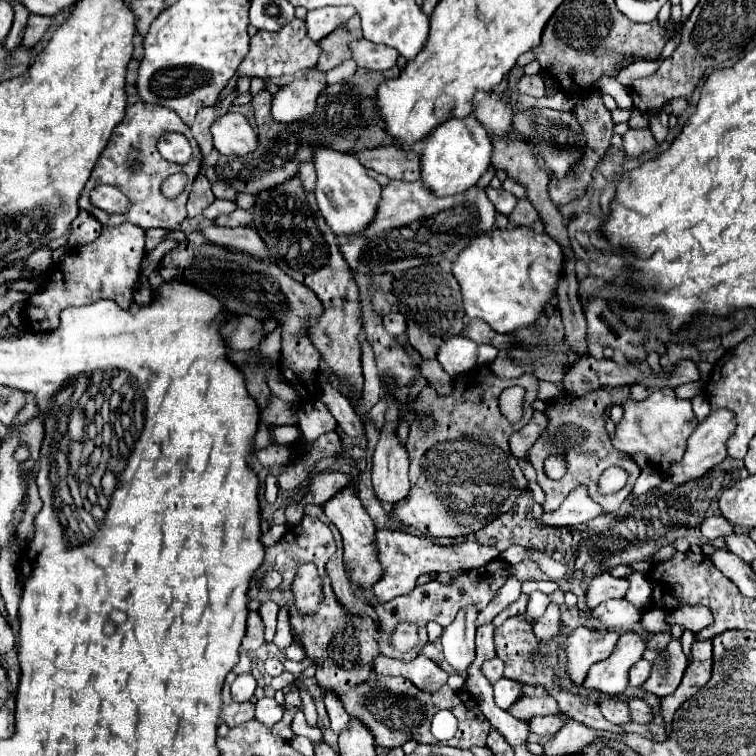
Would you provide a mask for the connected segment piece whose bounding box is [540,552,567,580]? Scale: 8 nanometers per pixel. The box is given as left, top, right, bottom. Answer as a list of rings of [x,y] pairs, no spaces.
[[[540,552],[540,568],[544,573],[547,574],[547,576],[551,580],[557,580],[562,578],[567,571],[567,567],[565,567],[565,565],[555,561],[554,559],[546,556],[541,552]]]

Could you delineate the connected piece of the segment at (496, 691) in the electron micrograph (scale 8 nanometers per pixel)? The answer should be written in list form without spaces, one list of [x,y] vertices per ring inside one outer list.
[[[503,677],[497,683],[493,683],[493,697],[501,709],[509,709],[509,705],[513,705],[519,699],[519,695],[521,695],[521,687],[517,681]]]

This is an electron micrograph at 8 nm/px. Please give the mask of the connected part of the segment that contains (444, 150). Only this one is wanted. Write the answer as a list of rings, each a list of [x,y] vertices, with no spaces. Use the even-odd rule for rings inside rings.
[[[449,119],[425,139],[425,147],[421,151],[421,183],[437,197],[463,193],[489,169],[491,151],[491,137],[477,119]]]

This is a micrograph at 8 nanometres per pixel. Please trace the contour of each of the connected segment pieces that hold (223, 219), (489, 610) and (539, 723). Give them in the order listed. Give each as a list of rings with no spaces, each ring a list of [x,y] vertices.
[[[235,209],[229,215],[219,215],[215,219],[215,225],[219,227],[237,227],[237,225],[249,225],[251,223],[251,213],[245,209]]]
[[[509,577],[509,581],[497,591],[493,601],[483,611],[479,611],[479,621],[475,621],[475,625],[481,627],[485,623],[491,623],[493,617],[499,615],[511,603],[515,603],[519,599],[519,595],[521,595],[521,583],[519,583],[519,579],[517,577]]]
[[[561,715],[561,717],[535,717],[535,719],[531,719],[529,727],[539,737],[551,737],[561,729],[563,719],[567,719],[567,717],[565,715]]]

